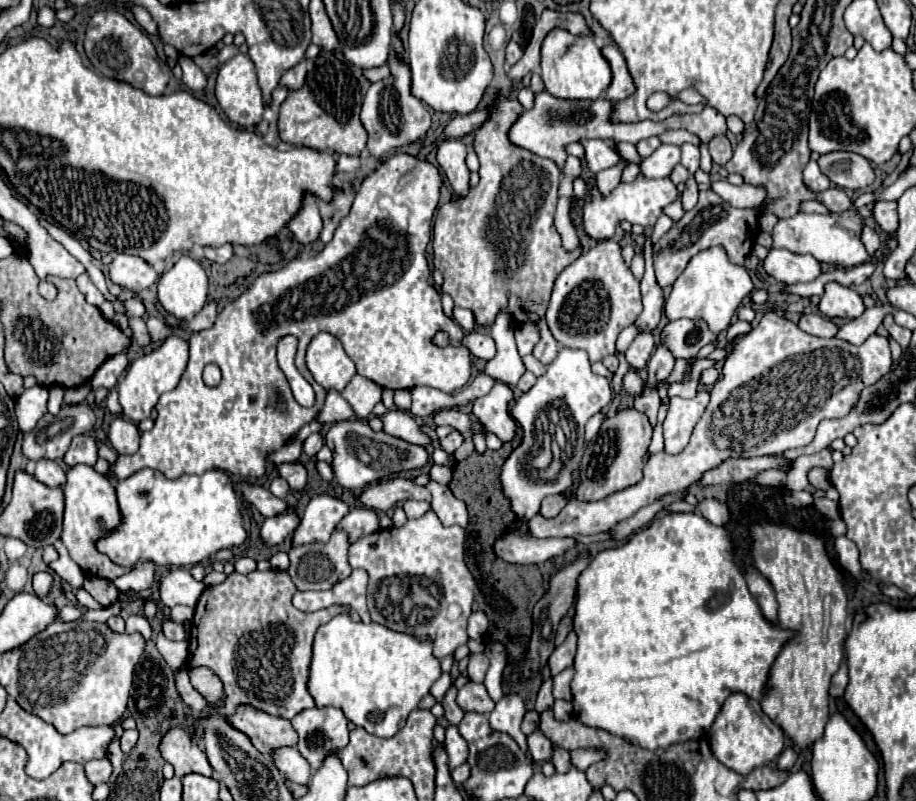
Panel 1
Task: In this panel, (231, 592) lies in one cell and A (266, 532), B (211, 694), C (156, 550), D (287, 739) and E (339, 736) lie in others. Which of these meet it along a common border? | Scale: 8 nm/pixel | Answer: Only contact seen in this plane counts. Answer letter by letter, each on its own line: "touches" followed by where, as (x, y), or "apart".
A: apart
B: touches (201, 693)
C: apart
D: touches (258, 708)
E: touches (302, 710)

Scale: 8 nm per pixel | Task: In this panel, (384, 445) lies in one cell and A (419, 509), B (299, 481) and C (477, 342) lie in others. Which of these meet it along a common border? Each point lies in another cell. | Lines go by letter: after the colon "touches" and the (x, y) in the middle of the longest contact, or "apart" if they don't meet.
A: apart
B: apart
C: apart

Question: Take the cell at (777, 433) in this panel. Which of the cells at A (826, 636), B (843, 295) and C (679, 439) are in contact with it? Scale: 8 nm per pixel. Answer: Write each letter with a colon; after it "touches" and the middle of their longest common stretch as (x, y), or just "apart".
A: apart
B: apart
C: touches (692, 430)

